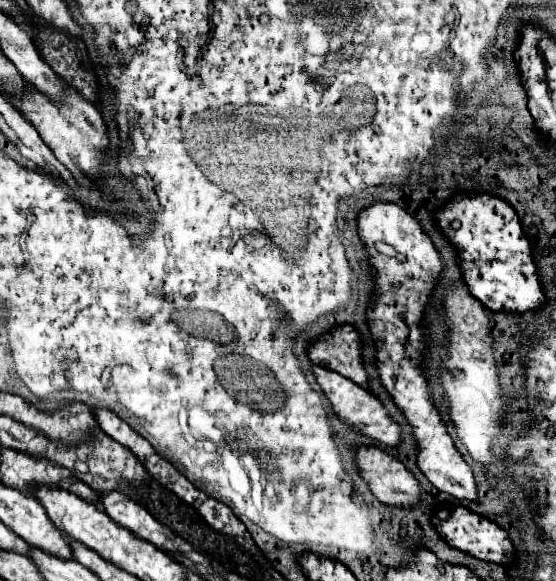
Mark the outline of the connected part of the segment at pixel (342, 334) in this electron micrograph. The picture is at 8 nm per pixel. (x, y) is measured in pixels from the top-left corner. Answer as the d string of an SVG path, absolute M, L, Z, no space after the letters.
M340 325L328 335L322 335L308 347L312 363L330 371L338 371L346 379L366 387L366 371L360 359L360 339L352 325Z

